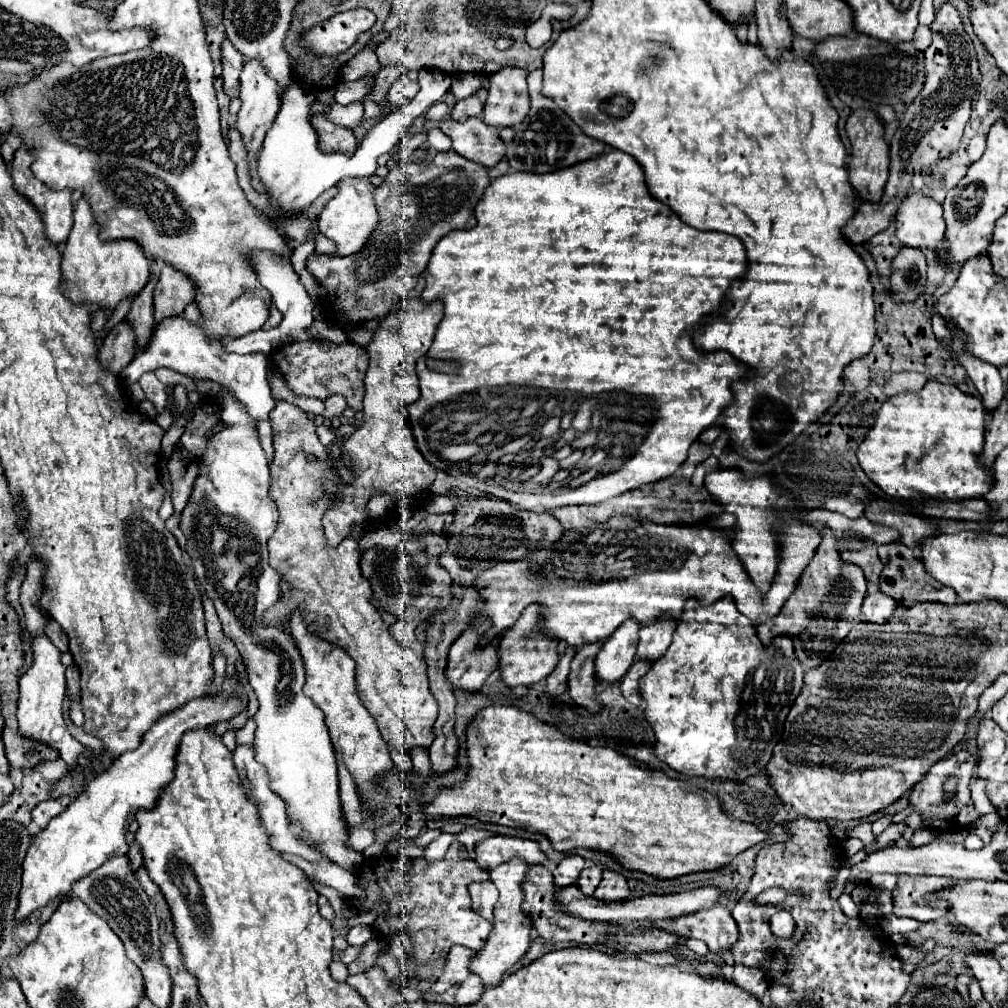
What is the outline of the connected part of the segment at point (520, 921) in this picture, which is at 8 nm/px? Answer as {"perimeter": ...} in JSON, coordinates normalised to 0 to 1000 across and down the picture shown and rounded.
{"perimeter":[[[510,850],[508,854],[504,856],[498,856],[494,858],[492,862],[486,864],[486,874],[494,880],[496,884],[496,892],[490,900],[490,922],[484,930],[484,936],[480,941],[476,941],[472,945],[472,949],[468,951],[466,955],[466,961],[470,965],[476,967],[476,971],[480,973],[480,977],[492,977],[496,975],[498,967],[524,943],[526,939],[526,924],[530,922],[530,914],[528,914],[528,908],[520,906],[520,902],[516,902],[516,898],[520,896],[520,886],[518,886],[518,876],[520,876],[520,870],[522,870],[522,864],[524,864],[524,856],[516,850]]]}

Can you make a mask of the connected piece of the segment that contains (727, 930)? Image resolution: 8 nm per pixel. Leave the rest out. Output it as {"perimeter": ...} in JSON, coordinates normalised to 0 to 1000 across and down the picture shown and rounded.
{"perimeter":[[[710,898],[706,902],[694,902],[687,908],[679,908],[669,912],[667,916],[645,916],[645,914],[635,914],[635,916],[613,916],[621,924],[629,922],[641,922],[641,920],[653,920],[661,922],[667,926],[673,926],[675,930],[687,930],[687,932],[696,932],[706,945],[720,947],[726,943],[730,934],[734,932],[734,924],[730,914],[726,912],[726,906],[718,898]]]}

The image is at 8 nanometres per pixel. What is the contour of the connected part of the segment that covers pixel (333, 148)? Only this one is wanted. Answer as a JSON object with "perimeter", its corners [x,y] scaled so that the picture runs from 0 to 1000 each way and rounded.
{"perimeter":[[[313,112],[310,124],[313,124],[313,132],[317,136],[317,150],[319,152],[343,152],[349,154],[355,146],[353,136],[347,128],[329,122],[323,112]]]}

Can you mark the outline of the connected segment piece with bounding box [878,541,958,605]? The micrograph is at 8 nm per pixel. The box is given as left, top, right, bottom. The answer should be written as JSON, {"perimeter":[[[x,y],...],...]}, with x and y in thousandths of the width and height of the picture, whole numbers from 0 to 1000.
{"perimeter":[[[893,537],[877,539],[871,543],[871,551],[877,559],[875,572],[873,572],[873,584],[881,590],[885,590],[889,596],[931,596],[931,598],[948,598],[948,588],[942,584],[942,588],[911,588],[911,584],[917,582],[937,582],[929,578],[927,574],[921,574],[917,570],[917,563],[913,563],[913,557],[905,551],[905,545],[899,543]]]}

